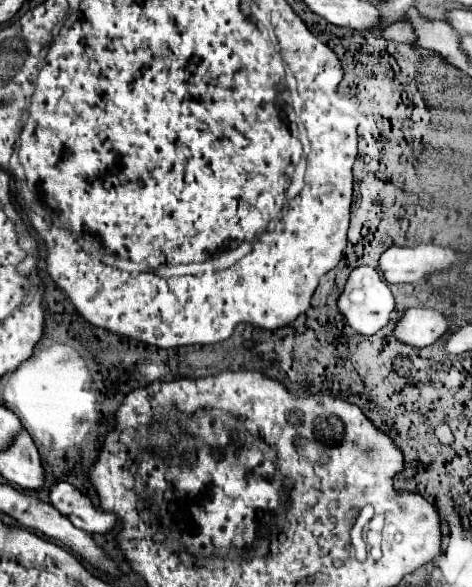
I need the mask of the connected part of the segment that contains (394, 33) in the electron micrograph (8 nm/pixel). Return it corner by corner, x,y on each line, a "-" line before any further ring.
399,21
399,23
387,25
387,27
383,27
381,33
385,39
391,39
391,41
403,41
403,43
415,43
417,41
415,29
409,21

